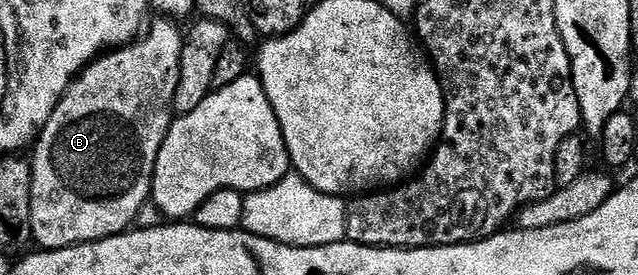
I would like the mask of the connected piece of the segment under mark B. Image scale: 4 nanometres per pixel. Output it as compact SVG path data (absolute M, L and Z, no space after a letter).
M157 16L148 23L147 29L132 44L122 46L116 50L108 51L96 58L74 78L67 92L59 100L51 120L41 129L41 136L35 143L31 154L33 168L33 187L31 188L31 228L33 229L33 242L41 250L62 250L68 246L82 246L85 242L98 242L116 234L124 234L136 223L139 212L150 201L153 192L153 173L155 160L159 156L159 148L167 136L169 126L175 117L173 101L175 88L179 84L179 60L181 59L181 44L183 30L176 21L164 16Z

